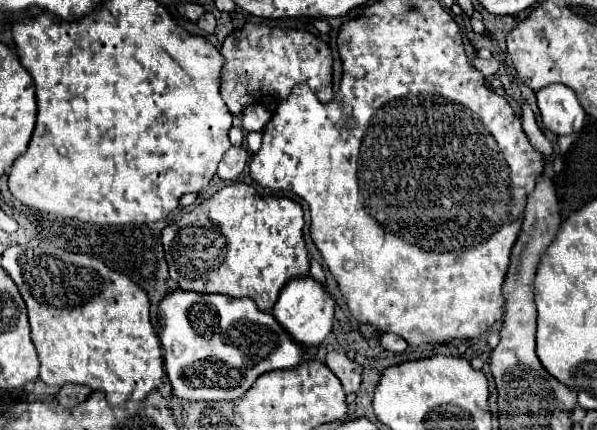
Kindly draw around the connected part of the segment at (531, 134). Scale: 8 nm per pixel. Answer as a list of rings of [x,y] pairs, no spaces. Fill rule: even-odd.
[[[525,104],[523,106],[523,130],[525,130],[525,134],[527,134],[527,138],[529,138],[529,142],[539,150],[539,152],[543,152],[545,154],[545,158],[547,156],[551,156],[553,154],[553,144],[545,138],[545,134],[539,130],[539,126],[537,126],[537,122],[535,122],[535,116],[533,116],[533,112],[531,112],[531,108]]]

